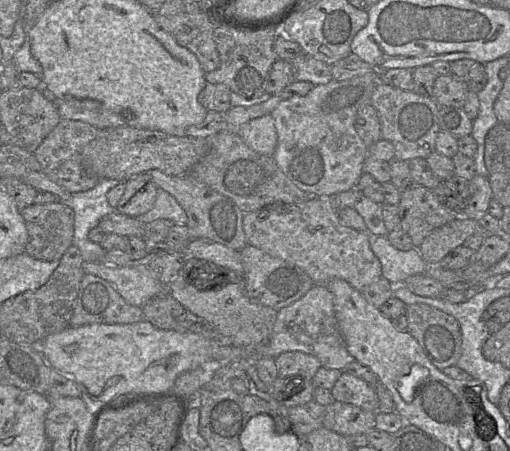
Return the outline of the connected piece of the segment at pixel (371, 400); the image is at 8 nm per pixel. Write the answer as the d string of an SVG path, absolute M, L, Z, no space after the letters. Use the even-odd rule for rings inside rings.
M342 372L330 391L338 402L352 404L371 412L379 411L374 387L361 378Z

